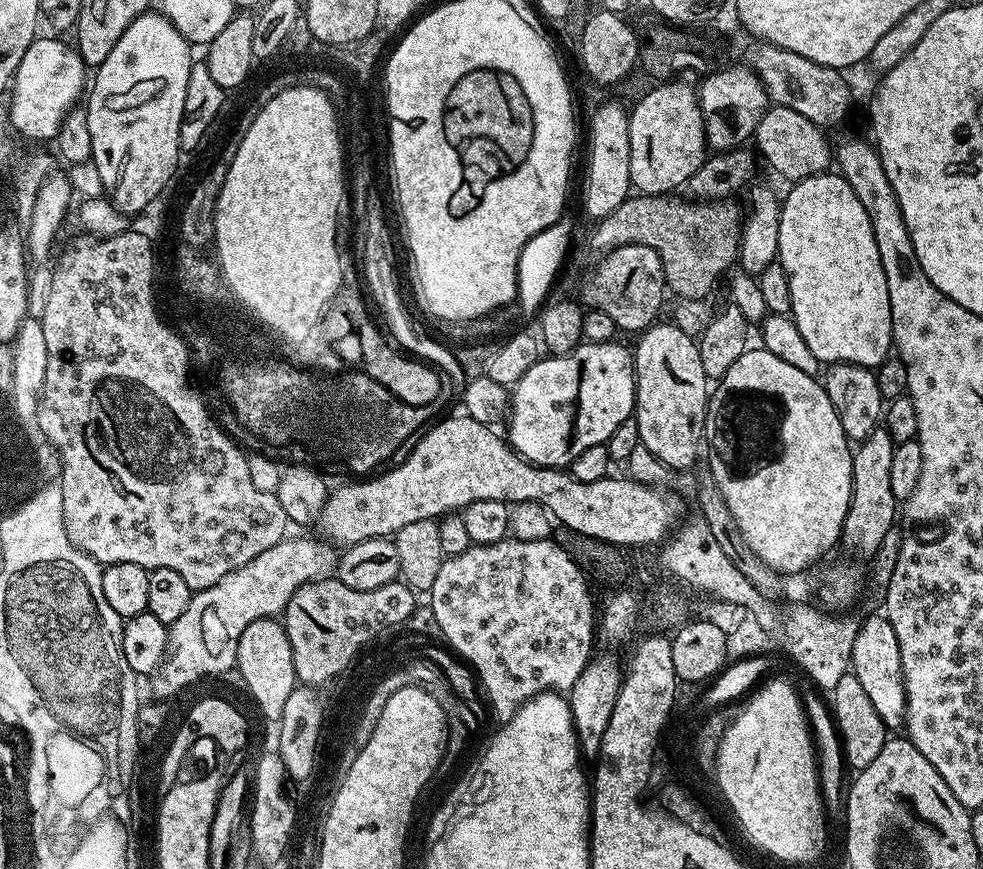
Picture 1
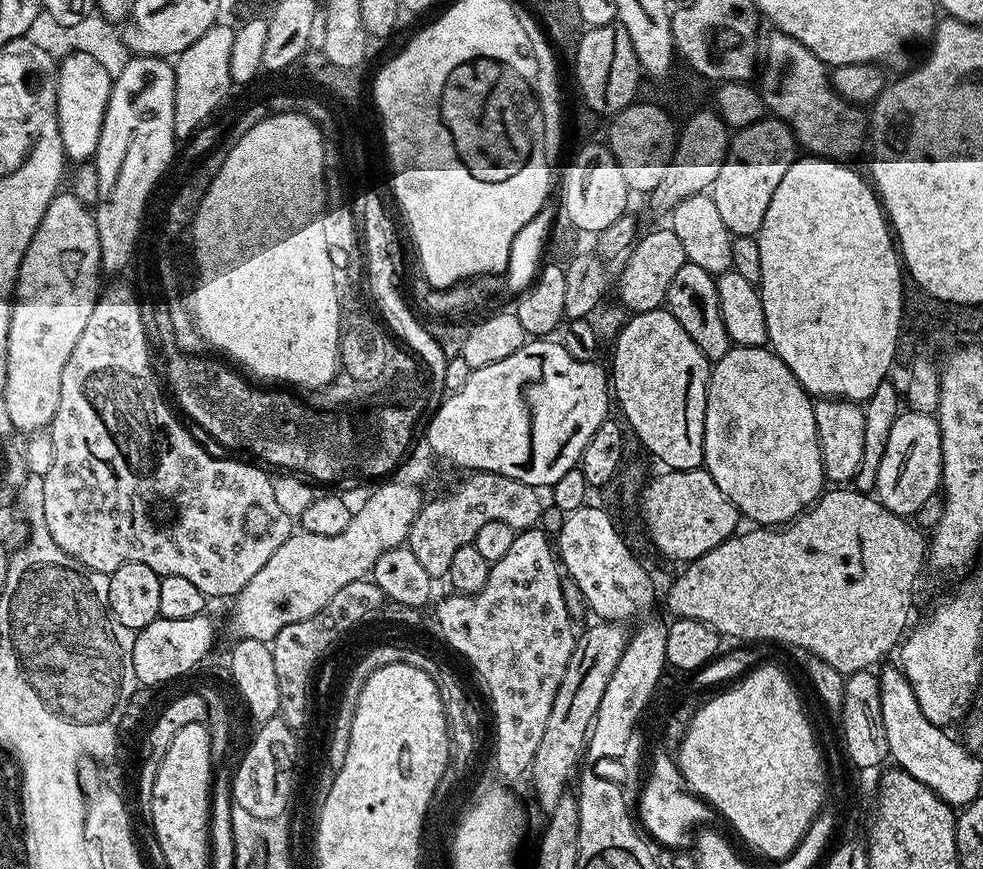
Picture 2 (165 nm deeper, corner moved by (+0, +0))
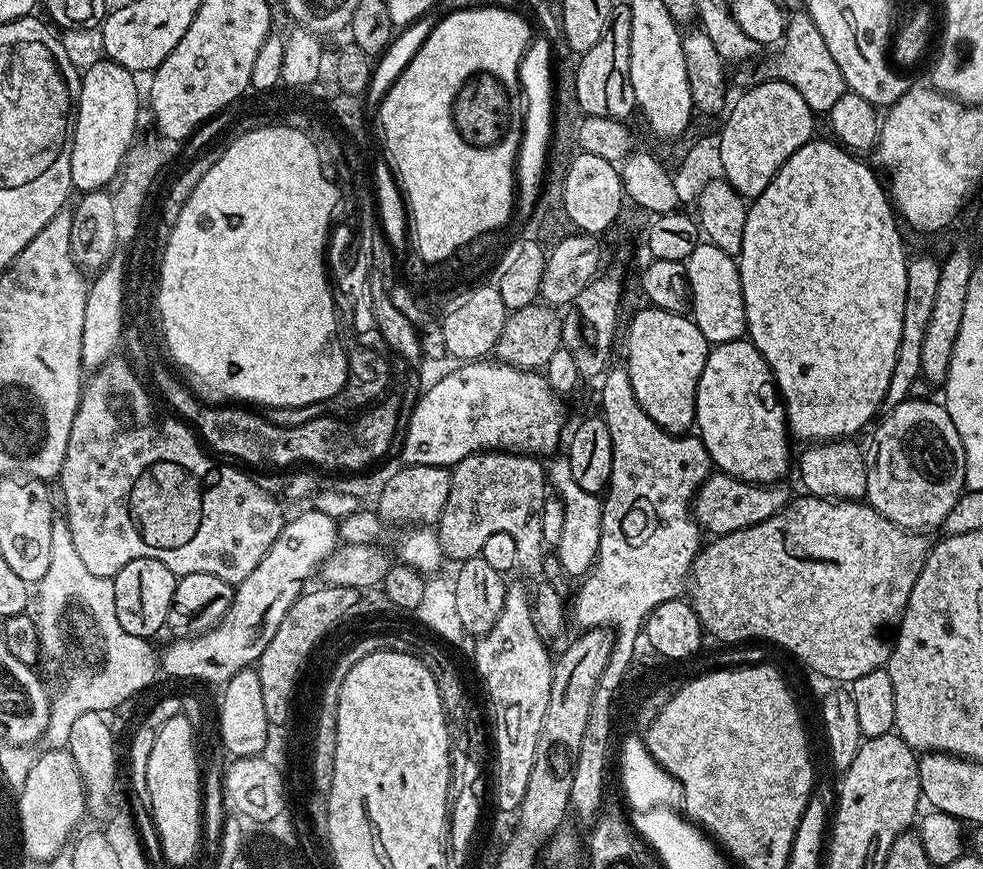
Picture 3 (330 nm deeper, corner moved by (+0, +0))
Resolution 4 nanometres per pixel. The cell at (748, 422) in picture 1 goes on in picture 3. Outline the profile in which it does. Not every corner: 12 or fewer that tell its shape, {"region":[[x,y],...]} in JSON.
{"region":[[747,338],[715,345],[695,431],[719,471],[788,472],[788,421]]}

